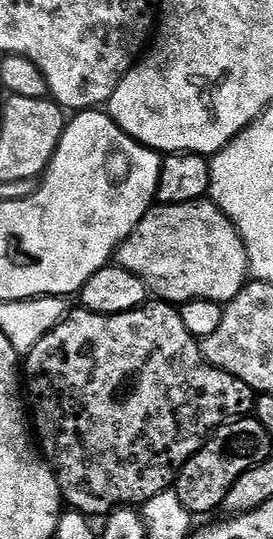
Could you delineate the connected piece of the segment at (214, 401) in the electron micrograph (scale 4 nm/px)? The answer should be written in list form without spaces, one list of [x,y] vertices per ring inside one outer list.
[[[149,301],[144,307],[136,307],[127,313],[115,313],[114,315],[100,315],[94,311],[86,311],[84,309],[70,310],[68,314],[61,320],[61,323],[55,325],[53,329],[46,333],[38,344],[30,348],[23,359],[23,383],[27,388],[27,403],[31,408],[31,423],[35,428],[36,438],[39,440],[40,450],[43,452],[44,458],[53,469],[54,475],[57,476],[57,485],[63,496],[64,502],[68,504],[74,511],[80,511],[86,517],[94,517],[93,515],[108,516],[109,512],[116,511],[126,505],[143,505],[151,497],[155,497],[160,491],[168,491],[176,484],[177,474],[183,469],[183,465],[190,457],[201,448],[202,443],[217,430],[218,427],[242,417],[248,416],[255,407],[255,392],[250,389],[243,381],[239,381],[239,377],[235,377],[231,373],[227,373],[223,369],[214,367],[208,359],[205,358],[205,352],[198,338],[187,331],[186,325],[183,323],[183,317],[180,310],[174,304],[164,301]]]

